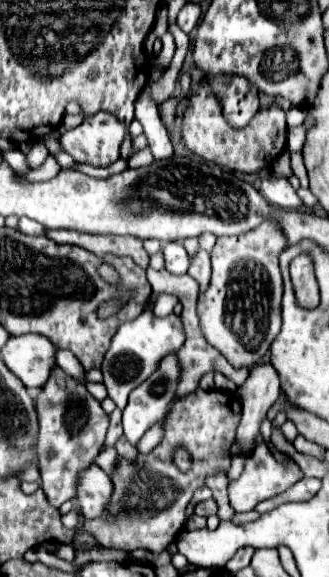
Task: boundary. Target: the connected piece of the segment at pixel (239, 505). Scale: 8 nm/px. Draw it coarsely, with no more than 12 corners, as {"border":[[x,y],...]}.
{"border":[[257,446],[228,484],[236,512],[282,494],[304,474]]}

